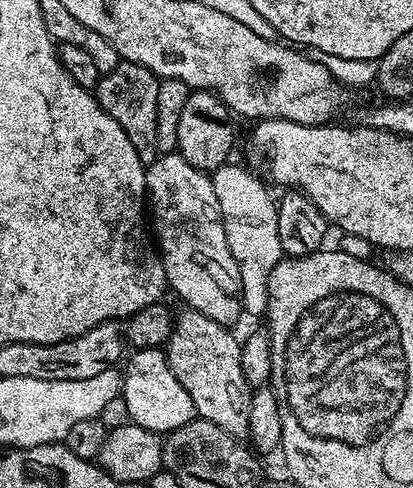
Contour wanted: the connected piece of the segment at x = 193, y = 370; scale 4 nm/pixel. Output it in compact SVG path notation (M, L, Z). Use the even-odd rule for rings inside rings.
M185 307L182 313L178 312L175 317L173 333L169 337L169 344L164 346L163 352L175 379L183 383L187 395L191 395L193 412L200 420L210 421L223 431L227 431L238 439L248 438L249 435L249 412L253 402L251 386L243 375L243 368L240 367L241 345L238 338L235 339L229 334L230 330L221 325L215 319L203 315L199 311Z

